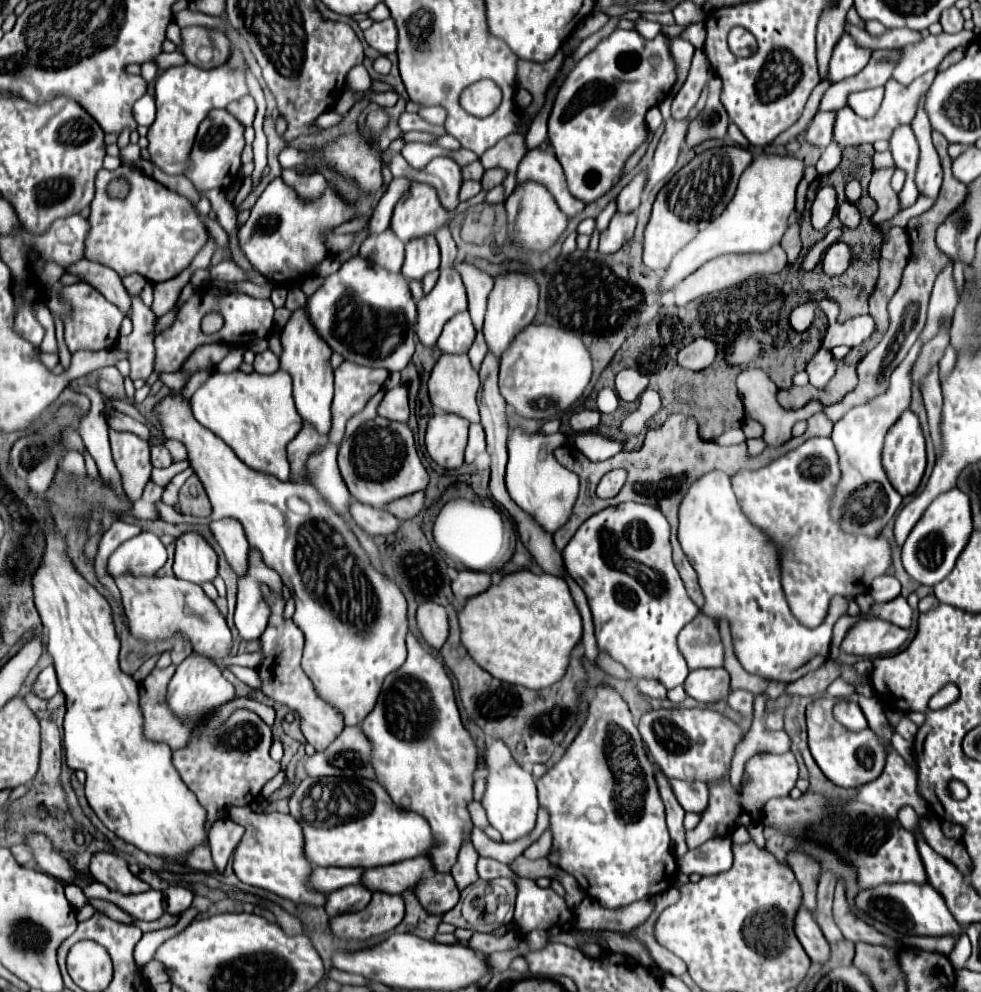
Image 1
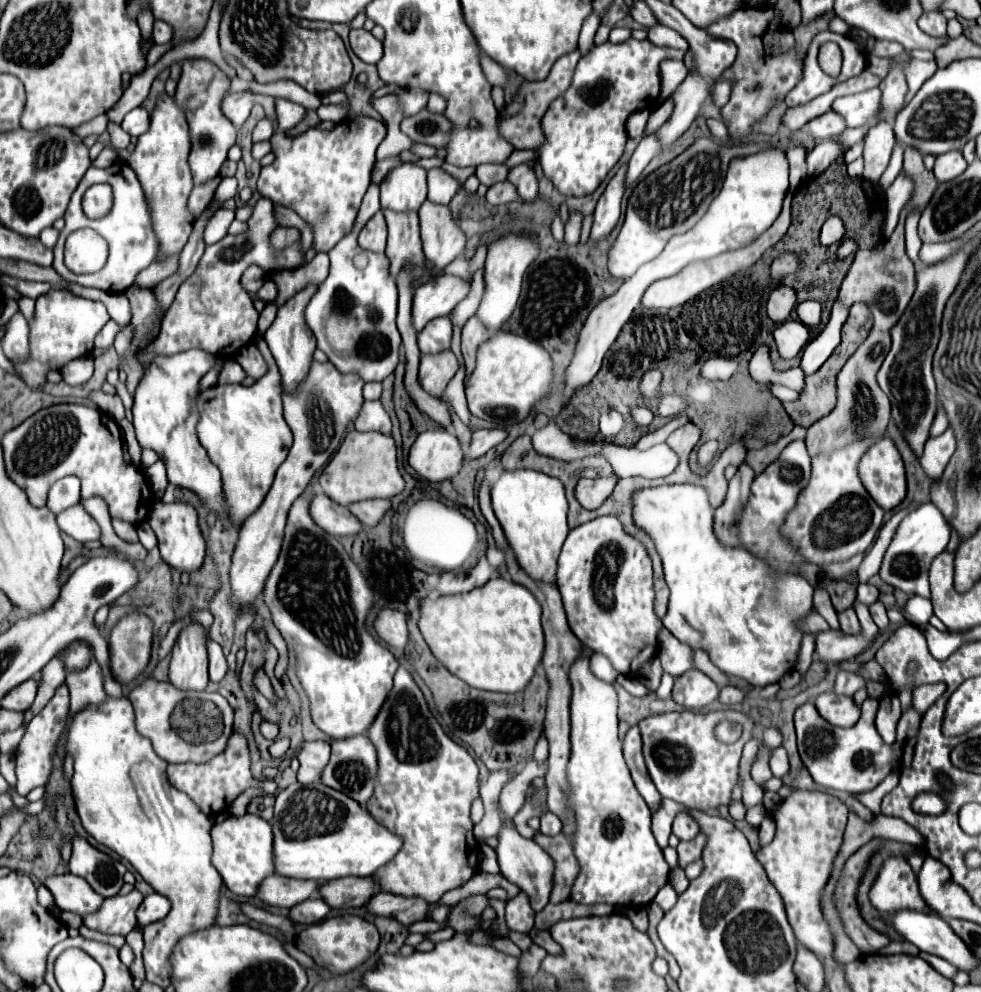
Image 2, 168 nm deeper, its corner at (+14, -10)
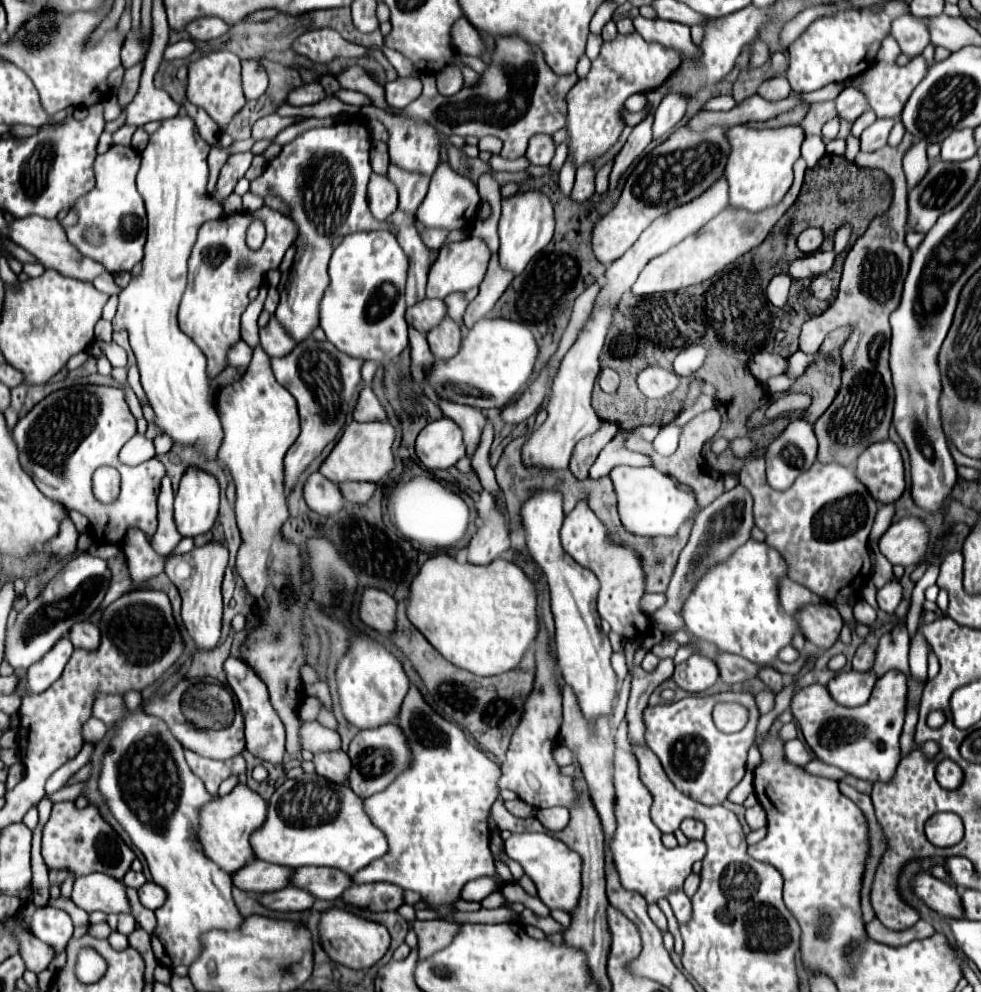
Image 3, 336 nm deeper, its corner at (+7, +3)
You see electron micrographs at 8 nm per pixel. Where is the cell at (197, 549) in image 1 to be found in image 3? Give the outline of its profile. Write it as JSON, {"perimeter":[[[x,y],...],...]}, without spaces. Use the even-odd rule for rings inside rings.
{"perimeter":[[[189,467],[175,497],[175,523],[181,535],[195,537],[211,529],[219,511],[219,481],[201,469]]]}

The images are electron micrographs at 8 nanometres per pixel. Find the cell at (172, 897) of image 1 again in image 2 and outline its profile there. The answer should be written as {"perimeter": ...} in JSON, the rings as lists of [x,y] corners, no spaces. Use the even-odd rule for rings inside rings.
{"perimeter":[[[150,894],[144,898],[144,902],[140,904],[140,910],[136,912],[138,924],[148,926],[152,922],[158,922],[170,912],[170,908],[172,908],[170,900],[166,900],[162,894]]]}

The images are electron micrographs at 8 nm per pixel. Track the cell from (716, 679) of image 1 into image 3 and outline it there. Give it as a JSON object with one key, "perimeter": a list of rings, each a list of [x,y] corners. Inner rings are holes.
{"perimeter":[[[697,653],[691,655],[685,663],[675,665],[673,673],[673,681],[689,693],[701,693],[709,689],[717,679],[719,679],[717,665],[711,659]]]}

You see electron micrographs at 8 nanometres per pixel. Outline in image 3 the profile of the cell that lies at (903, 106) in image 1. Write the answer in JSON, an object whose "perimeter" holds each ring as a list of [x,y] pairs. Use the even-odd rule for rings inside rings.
{"perimeter":[[[911,13],[893,21],[891,35],[897,39],[901,51],[911,57],[921,55],[923,49],[929,45],[927,23],[923,23],[921,17],[913,17]]]}

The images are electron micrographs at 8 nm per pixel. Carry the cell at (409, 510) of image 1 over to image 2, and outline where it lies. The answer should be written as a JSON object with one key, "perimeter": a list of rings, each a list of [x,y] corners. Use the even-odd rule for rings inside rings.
{"perimeter":[[[364,500],[360,504],[352,504],[350,512],[364,524],[364,526],[376,526],[384,514],[390,510],[390,500]]]}

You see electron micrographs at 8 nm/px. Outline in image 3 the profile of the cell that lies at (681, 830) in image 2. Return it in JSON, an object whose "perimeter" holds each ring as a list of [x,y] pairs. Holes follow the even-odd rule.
{"perimeter":[[[685,819],[681,823],[681,831],[687,839],[703,839],[703,833],[705,833],[705,827],[701,821],[695,821],[695,819]]]}

